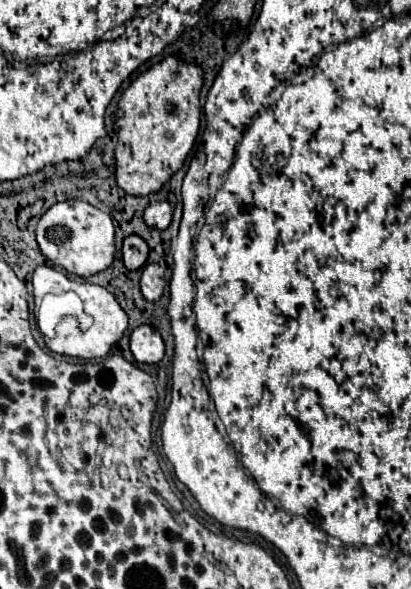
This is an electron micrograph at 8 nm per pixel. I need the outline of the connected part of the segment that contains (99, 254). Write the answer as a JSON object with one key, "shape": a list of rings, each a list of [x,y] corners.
{"shape":[[[83,201],[55,203],[37,225],[37,243],[41,253],[55,265],[79,277],[91,277],[105,271],[115,257],[115,227],[111,217]]]}

